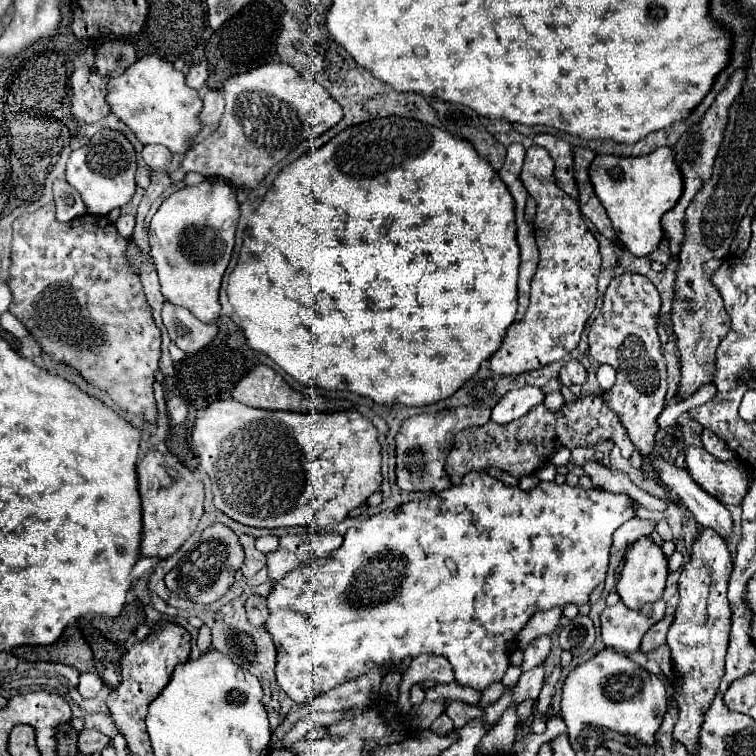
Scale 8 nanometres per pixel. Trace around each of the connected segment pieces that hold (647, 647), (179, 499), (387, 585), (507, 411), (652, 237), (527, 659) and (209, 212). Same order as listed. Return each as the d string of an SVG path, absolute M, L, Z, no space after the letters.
M664 616L658 624L654 624L654 626L644 634L642 644L640 644L640 652L648 654L648 652L656 650L656 648L666 640L666 632L668 632L668 628L670 628L670 624L672 624L672 618L674 618L674 616Z
M148 452L136 466L138 492L142 500L142 542L140 556L168 558L172 556L196 530L204 508L204 486L198 482L188 468L184 468L174 456L160 452Z
M468 472L460 486L452 486L444 492L438 492L430 498L412 500L396 510L378 512L376 516L368 518L366 522L360 522L356 528L348 528L344 536L342 548L338 548L330 558L316 558L302 566L298 566L294 572L286 574L280 582L274 584L270 596L268 596L268 610L270 616L266 620L266 630L270 632L274 646L278 650L276 654L276 682L278 686L298 704L312 704L312 700L344 682L356 680L358 676L374 670L384 668L388 664L400 664L404 658L414 658L422 652L438 654L448 658L448 662L454 668L456 682L468 688L474 688L478 692L486 690L492 682L502 680L504 672L510 666L508 646L514 642L518 632L526 626L526 622L532 618L538 610L550 610L554 606L568 606L576 604L582 606L588 602L592 590L606 578L608 570L608 552L612 544L612 534L634 516L634 502L624 494L612 494L600 488L582 488L582 486L568 486L556 484L556 482L540 482L532 490L520 490L520 486L506 486L500 480L488 476L486 472Z
M524 386L520 390L512 390L500 398L500 402L492 410L492 420L496 424L508 424L516 418L526 416L532 408L544 402L544 392L534 386Z
M658 148L646 156L606 156L600 154L590 164L590 182L600 198L612 228L634 256L650 254L662 238L660 218L674 208L682 194L682 176L674 162L672 148Z
M540 636L536 638L532 644L528 644L528 648L524 650L524 662L522 662L522 672L528 672L530 668L536 668L538 664L542 664L546 660L546 656L550 654L550 638L548 636Z
M206 178L196 186L170 194L148 226L150 254L164 298L188 308L202 322L214 322L220 316L218 290L232 256L238 216L238 200L232 186L218 178Z

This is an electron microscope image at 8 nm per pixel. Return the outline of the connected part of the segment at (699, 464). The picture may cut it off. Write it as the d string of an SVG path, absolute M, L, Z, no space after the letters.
M688 446L684 450L686 470L692 480L710 496L718 498L722 504L740 504L746 490L748 478L746 468L738 466L738 462L720 462L710 456L704 448Z

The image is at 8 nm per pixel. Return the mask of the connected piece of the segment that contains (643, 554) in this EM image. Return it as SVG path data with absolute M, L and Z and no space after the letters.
M642 536L630 546L630 550L626 554L626 564L622 568L616 590L620 594L620 600L628 608L640 608L648 602L656 602L656 600L662 598L662 592L664 592L664 586L666 586L666 576L668 576L666 556L662 554L660 546L656 546L648 536Z

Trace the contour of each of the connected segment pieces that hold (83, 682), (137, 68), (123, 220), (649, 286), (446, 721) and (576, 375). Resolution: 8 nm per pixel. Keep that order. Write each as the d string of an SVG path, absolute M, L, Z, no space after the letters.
M86 672L86 674L80 674L80 684L78 684L78 692L82 694L82 698L94 698L100 688L102 688L102 680L96 672Z
M156 54L138 58L122 76L112 78L106 90L106 102L110 104L110 110L136 134L144 146L162 144L172 154L186 154L190 140L202 128L196 118L202 110L198 92L186 86L184 72L176 70L170 60Z
M130 214L120 216L114 224L116 224L116 228L118 228L118 234L124 236L124 238L128 238L128 236L132 234L132 230L134 230L134 218L130 218Z
M620 274L610 280L602 310L588 334L590 356L616 370L616 384L604 392L602 398L606 406L620 416L622 426L628 430L630 440L640 448L642 456L648 456L652 450L658 430L656 418L666 398L666 360L660 350L658 312L660 296L656 286L644 274Z
M442 712L436 720L434 720L434 724L430 726L430 730L432 732L436 732L436 734L448 734L448 732L452 732L452 728L454 728L454 724L452 724L452 720Z
M568 360L560 370L560 382L564 386L572 384L584 384L586 382L586 370L578 360Z

